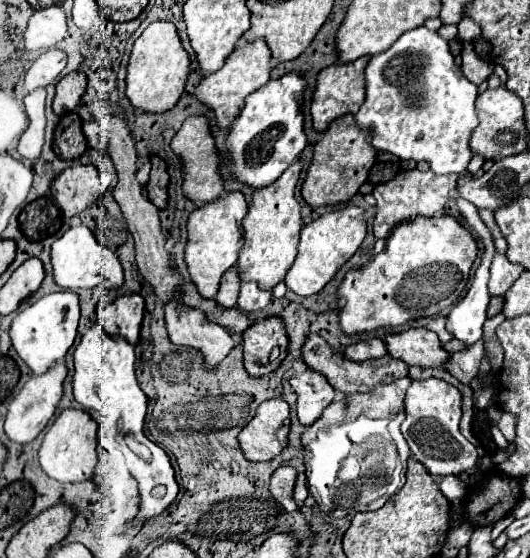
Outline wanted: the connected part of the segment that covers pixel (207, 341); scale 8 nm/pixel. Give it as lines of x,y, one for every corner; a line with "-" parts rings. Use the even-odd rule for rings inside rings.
175,289
173,297
165,305
165,323
167,323
169,339
175,345
189,345
189,347
199,349
203,353
203,357
205,357
207,367
215,367
219,361
223,361
227,357
227,353
235,345
235,341
231,339
229,331
223,325
209,321
207,315
203,315
203,311
197,311
195,307
187,307
181,301
181,297
183,297
183,293
179,293
179,289

